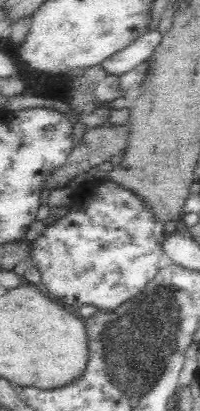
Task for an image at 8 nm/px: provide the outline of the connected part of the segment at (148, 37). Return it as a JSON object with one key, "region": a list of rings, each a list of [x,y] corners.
{"region":[[[159,30],[146,32],[123,50],[115,52],[103,62],[100,62],[99,65],[107,75],[119,76],[135,68],[138,64],[148,61],[149,57],[155,52],[155,48],[161,43],[161,40]]]}

